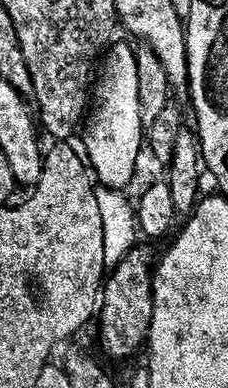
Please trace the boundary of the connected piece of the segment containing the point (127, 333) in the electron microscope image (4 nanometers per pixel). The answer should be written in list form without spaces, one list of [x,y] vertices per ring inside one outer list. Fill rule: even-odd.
[[[141,248],[131,250],[108,275],[101,294],[101,342],[107,355],[125,360],[144,347],[154,316],[152,267]]]

